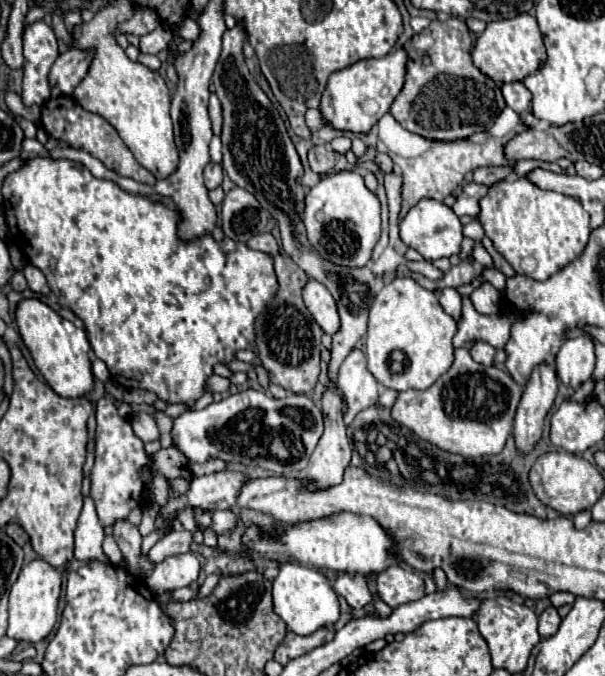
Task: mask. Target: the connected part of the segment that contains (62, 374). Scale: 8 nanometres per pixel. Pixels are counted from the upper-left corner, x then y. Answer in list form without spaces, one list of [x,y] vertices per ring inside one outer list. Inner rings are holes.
[[[22,299],[16,307],[16,323],[22,335],[24,345],[28,347],[34,365],[44,375],[46,383],[60,397],[82,397],[94,387],[94,375],[90,369],[90,343],[84,335],[84,329],[78,329],[74,323],[62,319],[52,307],[42,303],[40,299]]]

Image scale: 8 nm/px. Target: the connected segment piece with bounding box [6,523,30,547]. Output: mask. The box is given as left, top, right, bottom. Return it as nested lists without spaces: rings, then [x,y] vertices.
[[[10,523],[10,525],[6,525],[6,533],[20,545],[20,547],[24,547],[30,539],[28,539],[28,535],[26,535],[26,531],[20,527],[20,525],[14,525],[14,523]]]

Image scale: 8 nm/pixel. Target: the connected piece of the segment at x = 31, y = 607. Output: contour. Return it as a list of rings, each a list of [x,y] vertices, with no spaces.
[[[34,559],[22,567],[20,577],[12,585],[8,603],[6,635],[20,643],[38,643],[48,637],[58,619],[58,599],[62,591],[62,571],[54,569],[44,559]]]

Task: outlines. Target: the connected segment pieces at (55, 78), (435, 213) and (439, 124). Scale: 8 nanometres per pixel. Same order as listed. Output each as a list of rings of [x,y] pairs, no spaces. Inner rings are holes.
[[[68,49],[62,53],[50,69],[50,91],[52,99],[60,95],[72,95],[74,87],[84,79],[90,67],[90,53],[80,49]]]
[[[420,199],[400,221],[400,239],[406,243],[406,247],[416,249],[428,261],[458,254],[461,250],[462,237],[462,223],[458,215],[452,211],[452,207],[436,199]]]
[[[457,17],[451,18],[441,22],[434,20],[431,26],[413,36],[411,42],[414,42],[414,47],[408,47],[406,83],[390,107],[390,113],[404,129],[410,129],[412,133],[418,133],[422,137],[430,137],[436,141],[458,141],[474,133],[486,131],[494,125],[496,117],[506,107],[500,87],[490,77],[486,77],[478,67],[474,67],[470,53],[462,49],[460,33],[454,29],[443,29],[443,25],[448,27],[450,20],[454,22],[454,18]]]

